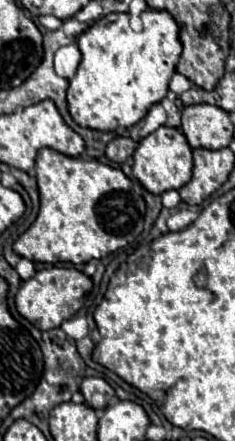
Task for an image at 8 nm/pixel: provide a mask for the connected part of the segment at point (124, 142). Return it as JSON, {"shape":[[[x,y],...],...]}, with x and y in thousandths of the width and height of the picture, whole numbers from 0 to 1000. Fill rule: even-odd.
{"shape":[[[489,311],[481,320],[455,324],[447,347],[455,347],[464,365],[481,365],[481,370],[532,370],[566,351],[574,333],[583,333],[583,324],[557,311]]]}

